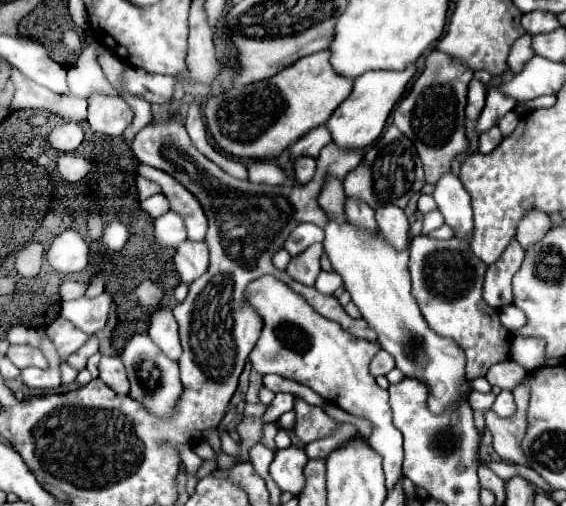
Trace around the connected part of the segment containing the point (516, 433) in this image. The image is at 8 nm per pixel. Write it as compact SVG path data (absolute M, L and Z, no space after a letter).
M522 384L513 390L513 394L517 404L516 414L512 418L498 418L492 410L488 410L486 426L494 436L494 450L502 460L528 466L528 462L524 460L524 452L520 448L520 440L524 438L526 432L526 410L528 410L530 392L528 386Z

